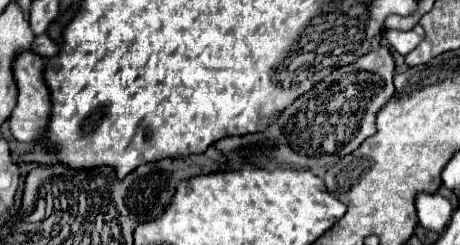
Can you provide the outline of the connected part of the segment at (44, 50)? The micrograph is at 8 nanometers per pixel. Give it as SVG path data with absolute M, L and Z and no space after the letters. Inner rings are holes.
M41 33L41 35L37 35L37 37L33 39L31 49L37 51L37 55L41 55L41 57L53 57L53 55L57 55L57 51L59 51L57 45L55 45L45 33Z

